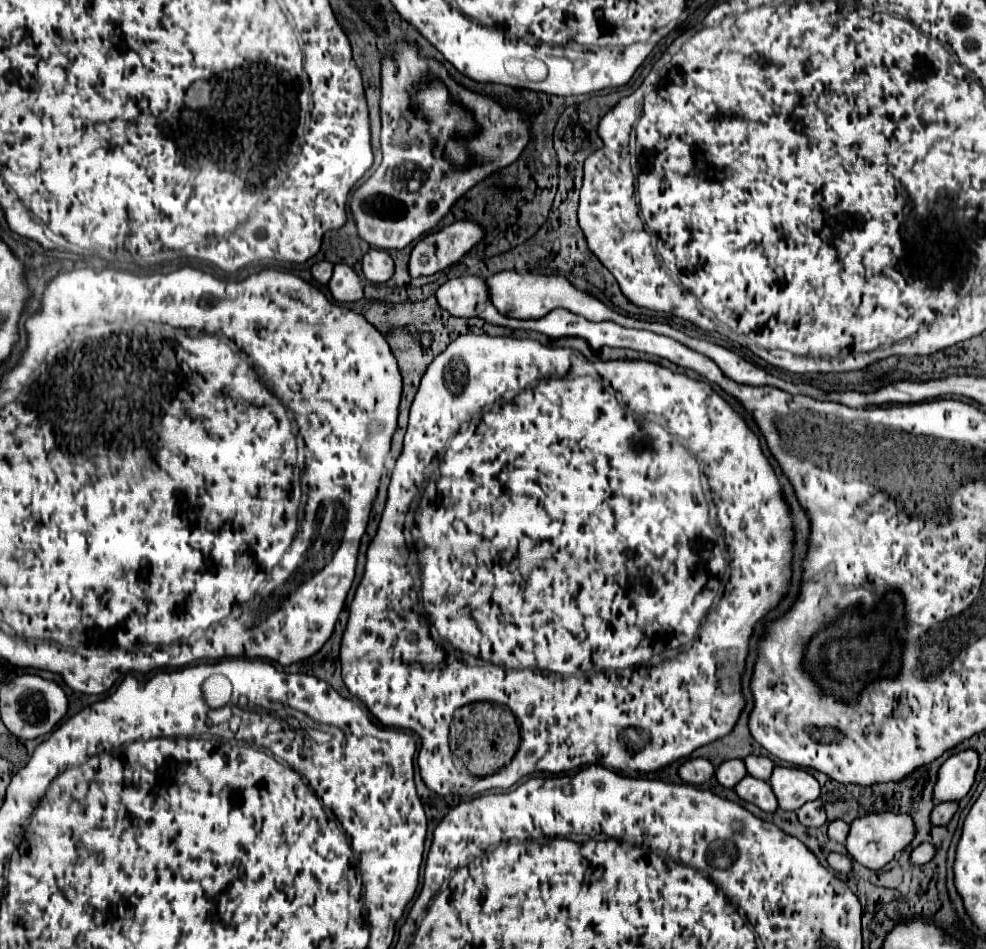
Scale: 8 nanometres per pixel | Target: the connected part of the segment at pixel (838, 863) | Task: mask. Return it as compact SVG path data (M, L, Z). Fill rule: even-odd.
M831 852L827 856L829 860L829 866L835 870L835 872L843 872L843 874L849 874L853 870L853 860L849 856L843 856L843 854L835 854Z

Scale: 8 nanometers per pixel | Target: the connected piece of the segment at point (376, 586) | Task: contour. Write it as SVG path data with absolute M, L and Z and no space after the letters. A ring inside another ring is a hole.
M467 332L467 334L459 334L459 336L457 336L457 338L455 338L455 340L453 340L453 342L451 342L451 344L449 344L449 346L447 346L447 348L445 348L445 350L443 350L443 352L441 352L441 354L437 354L437 356L435 356L435 358L433 358L433 362L431 362L431 364L429 364L429 366L427 366L427 372L425 372L425 374L423 374L423 378L421 378L421 386L419 386L419 390L417 390L417 394L415 394L415 400L413 400L413 402L412 402L412 404L411 404L411 412L409 412L409 421L408 421L408 426L407 426L407 431L406 431L406 434L405 434L405 437L404 437L404 443L403 443L403 450L402 450L402 452L401 452L401 454L400 454L400 456L399 456L399 458L397 458L397 464L395 464L395 470L393 470L393 474L391 474L391 484L389 484L389 487L388 487L388 491L387 491L387 500L386 500L386 504L385 504L385 507L384 507L384 510L383 510L383 513L382 513L382 515L381 515L381 522L379 522L379 530L377 530L377 534L375 534L375 538L373 538L373 540L371 540L371 544L369 544L369 550L367 550L367 564L365 564L365 574L363 574L363 578L361 578L361 582L359 582L359 586L357 586L357 592L355 592L355 598L353 598L353 602L351 602L351 608L349 608L349 622L347 622L347 628L345 628L345 632L343 632L343 640L341 640L341 652L339 652L339 660L341 660L341 672L343 672L343 682L345 682L345 686L347 686L347 690L349 690L349 692L351 692L351 696L355 696L355 698L359 698L359 700L361 700L361 702L363 702L363 704L365 704L365 706L367 706L367 708L369 708L369 712L371 712L371 714L373 714L373 716L375 716L375 718L377 718L377 720L379 720L379 722L381 722L381 724L385 724L385 726L393 726L393 728L405 728L405 730L411 730L411 732L415 732L415 734L417 734L417 736L419 736L419 738L421 738L421 750L419 750L419 758L417 758L417 764L419 764L419 770L421 770L421 778L423 778L423 782L425 782L425 784L427 784L427 788L429 788L429 790L433 790L433 792L435 792L435 794L437 794L437 795L439 795L439 796L447 796L447 795L451 795L451 794L452 794L452 795L459 795L459 796L477 796L477 795L480 795L480 794L482 794L482 793L484 793L484 792L486 792L486 791L490 791L490 790L494 790L494 789L495 789L495 790L508 790L508 789L509 789L509 788L511 788L511 786L513 786L513 784L517 784L517 782L519 782L519 780L521 780L521 778L525 778L525 776L529 776L529 774L535 774L535 772L549 772L549 774L561 774L561 772L571 772L571 770L577 770L577 768L583 768L583 766L591 766L591 764L597 764L597 766L605 766L605 768L609 768L609 770L615 770L615 772L621 772L621 774L643 774L643 772L655 772L655 770L659 770L659 768L663 768L663 766L667 766L667 764L671 764L671 762L677 762L677 760L681 760L681 758L687 758L687 756L689 756L689 754L691 754L691 752L695 752L695 750L697 750L697 748L701 748L701 746L705 746L705 744L711 744L711 742L715 742L715 740L719 740L719 738L723 738L723 736L727 736L727 734L729 734L729 732L731 732L731 730L733 730L733 728L735 728L735 724L737 724L737 720L739 720L739 716L741 716L741 710L743 710L743 708L745 708L745 698L743 698L743 692L741 692L741 690L739 690L739 680L741 680L741 676L743 676L743 670L745 670L745 662L747 662L747 652L749 652L749 640L751 640L751 636L753 636L753 632L755 632L755 626L757 626L757 622L761 622L761 620L763 620L763 618L765 618L765 616L767 616L767 614L769 614L769 612L771 612L771 610L773 610L773 608L775 608L775 606L777 606L777 604L779 604L779 602L781 602L781 600L783 600L783 598L785 598L785 596L787 596L787 592L789 592L789 586L791 586L791 578L793 578L793 566L791 566L791 564L793 564L793 546L795 546L795 530L793 530L793 518L791 518L791 510L789 510L789 504L787 504L787 500L785 500L785 496L783 496L783 488L781 488L781 482L779 482L779 478L777 478L777 474L775 474L775 470L773 470L773 466L771 466L771 462L769 462L769 458L767 458L767 456L765 456L765 454L763 454L763 450L761 450L761 444L759 444L759 436L757 436L757 434L755 434L755 432L753 432L753 430L751 430L751 428L749 428L749 424L747 424L747 420L745 420L745 416L743 416L743 414L739 414L739 412L735 412L735 410L733 410L733 406L731 406L731 404L729 404L729 402L725 402L725 400L723 400L723 398L721 398L721 396L719 396L719 394L717 394L717 392L715 392L715 390L713 390L713 388L711 388L711 386L709 386L709 384L707 384L707 382L703 382L703 380L691 380L691 378L689 378L689 376L685 376L685 374L673 374L673 372L671 372L671 370L669 370L669 368L663 368L663 366L659 366L659 364L653 364L653 362L645 362L645 360L609 360L609 362L597 362L597 364L595 364L595 368L597 368L597 374L599 374L599 378L595 378L595 376L589 376L589 374L587 374L587 376L575 376L575 378L567 378L567 374L569 374L569 368L571 368L571 360L569 360L569 356L571 356L571 350L569 350L569 348L547 348L547 346L543 346L543 344L541 344L541 342L537 342L537 340L521 340L521 338L511 338L511 336L489 336L489 334L473 334L473 332ZM525 388L531 388L531 392L533 392L533 394L531 394L531 396L527 396L527 398L523 398L523 396L519 396L519 394L521 394L521 392L523 392L523 390L525 390ZM657 416L663 416L663 418L665 418L665 426L663 426L663 424L659 424L659 422L655 422L655 420L653 420L653 418L657 418ZM433 458L435 458L435 460L439 460L439 462L435 462L435 464L437 464L437 466L441 466L441 470L439 470L439 468L437 468L437 472L435 472L435 468L433 468L433 470L431 470L431 472L427 472L427 480L425 480L425 474L423 474L423 470L425 470L425 466L427 466L427 464L429 464L429 462L431 462L431 460L433 460ZM697 458L699 458L699 460L703 460L703 462L705 462L705 466L703 466L703 474L705 474L705 476L707 476L707 478L709 478L709 476L711 476L711 478L709 478L709 486L711 486L711 496L713 496L713 500L715 500L715 506L717 506L717 518L719 518L719 524L721 524L721 528L723 528L723 532L725 532L725 534L723 534L723 536L725 536L725 542L727 542L727 546L729 546L729 552L731 552L731 556L733 556L733 574L729 574L729 583L728 583L728 584L727 584L727 589L726 589L726 590L725 590L725 592L724 592L724 593L723 593L723 596L721 596L721 600L719 600L719 604L717 604L717 606L713 606L713 602L715 602L715 596L717 596L717 590L715 590L715 580L717 580L717 576L719 576L719 574L723 574L723 572L725 572L725 566L727 566L727 562L725 562L725 556L723 556L723 550L721 550L721 548L719 548L719 544L715 544L715 530L713 530L713 528L711 528L711 524L709 524L709 508L707 508L707 502L705 502L705 496L703 496L703 490L701 490L701 484L699 484L699 486L695 486L695 476L697 476L697 478L699 478L699 476L701 476L701 474L699 474L699 460L697 460ZM421 486L423 486L423 494L421 494L421 500L419 500L419 504L417 504L417 510L415 510L415 522L413 522L413 526L411 526L411 536L413 536L413 546L415 546L415 552L417 552L417 554L415 554L415 552L413 552L413 550L411 550L411 548L409 548L409 546L407 546L407 542L405 542L405 538L403 538L403 522L405 522L405 514L407 514L407 510L409 510L409 504L411 504L411 500L413 500L413 498L417 498L417 496L419 496L419 492L421 492ZM417 556L419 556L419 576L421 576L421 592L423 592L423 608L425 608L425 612L427 612L427 618L429 618L429 622L427 622L427 618L423 618L423 616L419 616L419 614L415 614L415 612L413 612L413 602L415 602L415 594L413 594L413 592L411 592L411 586L413 586L413 584L411 584L411 574L409 574L409 572L411 572L411 570L409 570L409 568L411 568L411 566L413 566L413 564L417 564ZM705 618L707 618L707 632L699 632L699 628L701 628L701 624L703 624L703 620L705 620ZM429 626L435 626L435 628L437 628L437 636L433 636L433 634L431 634L431 630L429 630ZM443 644L449 644L449 646L451 646L451 648L453 648L453 650L457 650L457 652L463 652L463 654L469 654L469 656L475 656L475 658L479 658L479 660L485 660L485 662L491 662L491 664L465 664L465 662L461 662L461 660L459 660L459 658L453 658L453 662L447 662L447 654L445 654L445 648L443 648ZM509 668L525 668L525 672L509 672ZM471 702L495 702L495 704L505 704L505 706L507 706L507 708L509 708L509 710L511 710L511 712L513 712L513 714L515 714L515 718L517 718L517 720L519 720L519 726L521 726L521 744L519 744L519 750L517 750L517 754L515 754L515 756L513 756L513 760L511 760L511 762L509 762L509 764L507 764L507 766L503 766L503 768L501 768L501 770L499 770L499 772L495 772L495 774L489 774L489 776L483 776L483 778L479 778L479 776L461 776L461 774L459 774L459 772L457 772L457 770L455 770L455 766L453 766L453 760L451 760L451 752L449 752L449 724L451 724L451 720L453 720L453 712L455 712L455 710L457 710L457 708L461 708L461 706L465 706L465 704L471 704Z

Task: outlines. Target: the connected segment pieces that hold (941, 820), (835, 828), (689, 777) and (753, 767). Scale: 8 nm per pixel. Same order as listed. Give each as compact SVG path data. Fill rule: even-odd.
M949 800L949 802L941 802L937 804L937 808L933 808L933 824L935 826L945 826L949 824L949 820L953 818L953 814L957 812L959 802L957 800Z
M833 820L829 824L829 838L839 842L839 844L845 844L847 840L847 834L849 834L849 824L845 824L843 820Z
M691 758L679 768L679 776L689 784L703 784L713 776L715 768L707 758Z
M747 756L745 764L747 764L747 772L761 780L769 780L771 772L775 768L775 762L767 756Z

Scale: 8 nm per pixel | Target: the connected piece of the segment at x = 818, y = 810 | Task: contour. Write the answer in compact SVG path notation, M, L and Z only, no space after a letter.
M813 800L813 802L803 804L797 810L797 818L807 828L811 828L811 826L823 826L825 824L825 808L823 808L821 800Z

